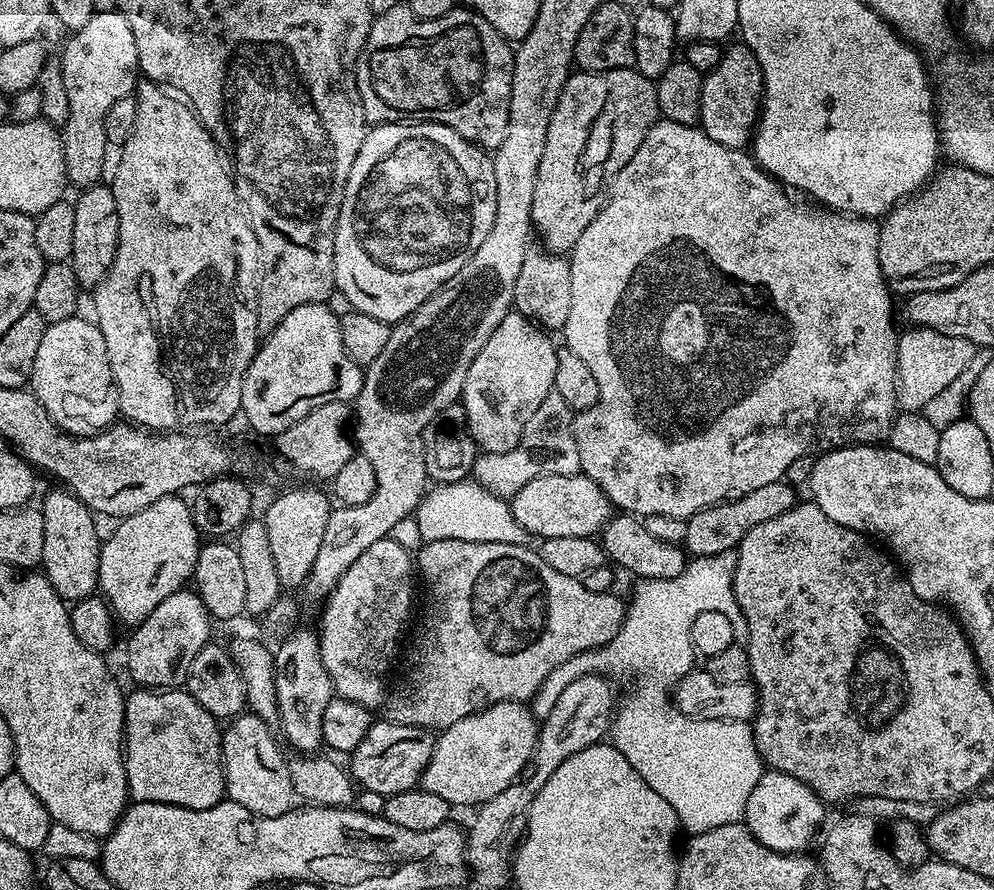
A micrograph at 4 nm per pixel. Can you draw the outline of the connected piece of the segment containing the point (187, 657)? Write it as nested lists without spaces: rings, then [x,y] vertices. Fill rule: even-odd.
[[[181,590],[162,598],[142,623],[131,629],[128,640],[128,672],[133,685],[157,690],[176,690],[188,677],[194,654],[209,643],[214,627],[202,598],[194,590]]]

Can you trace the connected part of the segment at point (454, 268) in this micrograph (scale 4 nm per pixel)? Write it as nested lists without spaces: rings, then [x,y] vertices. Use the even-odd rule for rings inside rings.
[[[401,122],[369,127],[364,133],[362,150],[358,150],[358,158],[354,158],[354,166],[350,166],[350,178],[346,178],[346,190],[342,194],[342,206],[338,210],[338,222],[334,234],[335,289],[346,294],[352,310],[370,314],[370,318],[378,318],[390,326],[399,324],[411,312],[418,310],[418,306],[426,303],[435,292],[440,291],[460,275],[462,266],[470,262],[474,250],[478,250],[486,234],[490,234],[494,226],[494,206],[497,202],[498,189],[494,186],[492,156],[485,149],[462,138],[462,134],[458,134],[450,126],[431,122]]]

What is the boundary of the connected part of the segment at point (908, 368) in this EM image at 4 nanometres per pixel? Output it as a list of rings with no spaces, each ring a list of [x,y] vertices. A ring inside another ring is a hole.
[[[915,326],[901,331],[896,341],[896,378],[898,391],[897,405],[906,412],[919,412],[924,409],[934,394],[939,394],[974,357],[976,345],[966,338],[954,338],[950,334],[942,334],[933,328]]]

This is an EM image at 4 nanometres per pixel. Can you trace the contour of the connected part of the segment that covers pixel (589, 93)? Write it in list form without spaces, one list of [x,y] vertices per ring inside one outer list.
[[[635,67],[606,70],[605,72],[573,71],[560,95],[554,114],[550,114],[550,130],[546,130],[546,146],[542,162],[538,162],[538,182],[534,182],[532,226],[545,249],[557,254],[571,253],[582,235],[582,230],[594,222],[602,203],[600,191],[615,177],[642,146],[642,138],[661,119],[656,85],[647,80]]]

